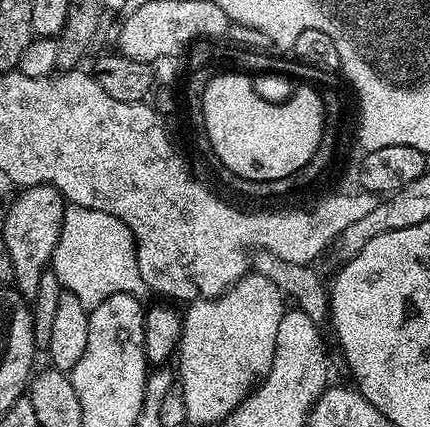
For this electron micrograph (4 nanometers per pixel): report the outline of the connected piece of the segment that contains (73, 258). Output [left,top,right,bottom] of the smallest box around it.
[53,206,145,308]

